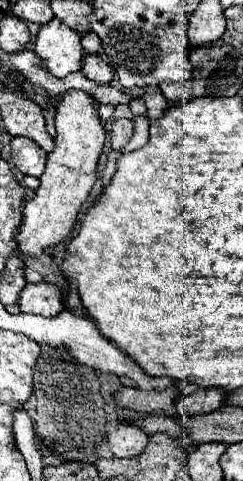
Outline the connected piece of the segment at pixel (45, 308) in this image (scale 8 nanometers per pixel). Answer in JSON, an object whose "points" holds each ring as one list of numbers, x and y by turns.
{"points":[[38,282,28,284,18,298,20,310,26,314,40,314,40,316,56,316,64,310,64,292,58,290,56,284]]}

